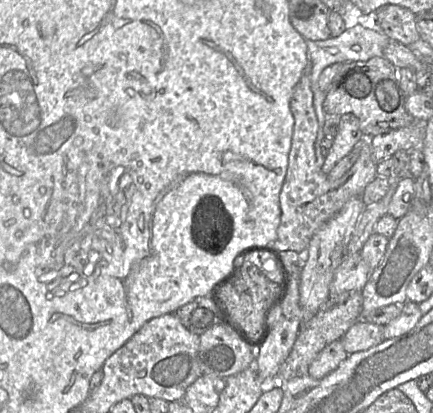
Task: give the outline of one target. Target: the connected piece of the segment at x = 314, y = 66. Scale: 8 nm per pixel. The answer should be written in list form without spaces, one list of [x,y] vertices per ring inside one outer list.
[[[359,20],[353,27],[347,28],[344,33],[338,37],[330,37],[326,40],[306,40],[308,56],[311,63],[311,87],[313,91],[313,105],[318,121],[318,132],[315,140],[315,155],[318,167],[322,167],[325,162],[325,157],[322,153],[321,143],[324,139],[323,126],[326,120],[326,114],[323,111],[323,102],[327,92],[324,92],[318,87],[318,79],[322,71],[334,63],[345,63],[355,61],[367,61],[372,57],[383,57],[383,50],[391,39],[373,26],[371,20]]]

